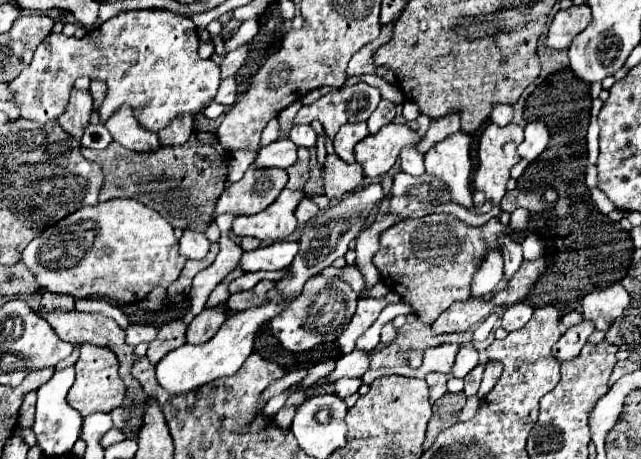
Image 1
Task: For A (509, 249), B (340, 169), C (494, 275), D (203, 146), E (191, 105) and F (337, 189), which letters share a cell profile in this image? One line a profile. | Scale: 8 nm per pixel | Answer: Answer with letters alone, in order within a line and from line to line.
A
B F
C
D
E

